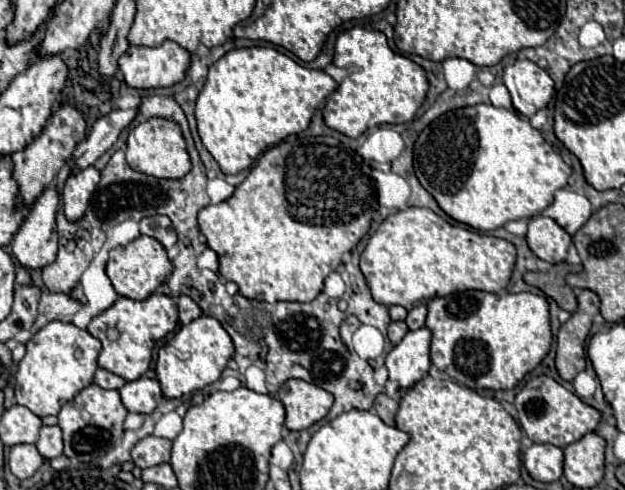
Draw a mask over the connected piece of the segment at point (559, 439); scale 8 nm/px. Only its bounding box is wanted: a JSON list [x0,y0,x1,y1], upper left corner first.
[513,376,601,448]

